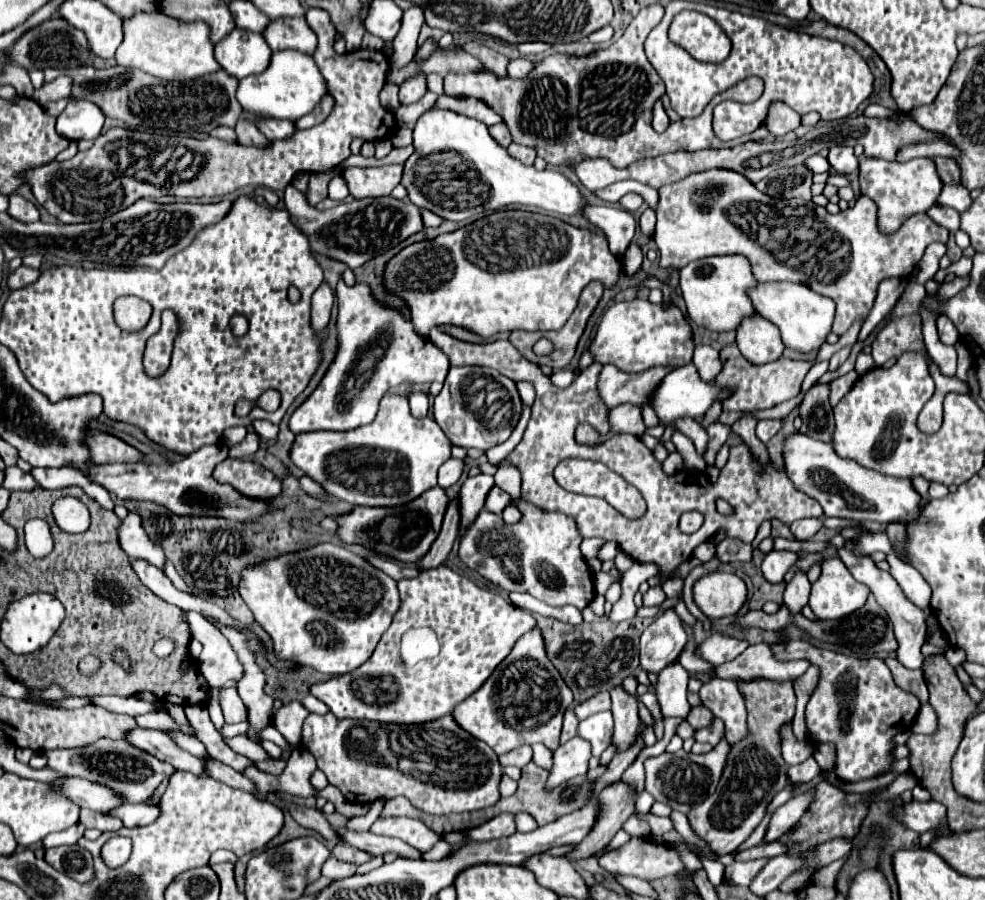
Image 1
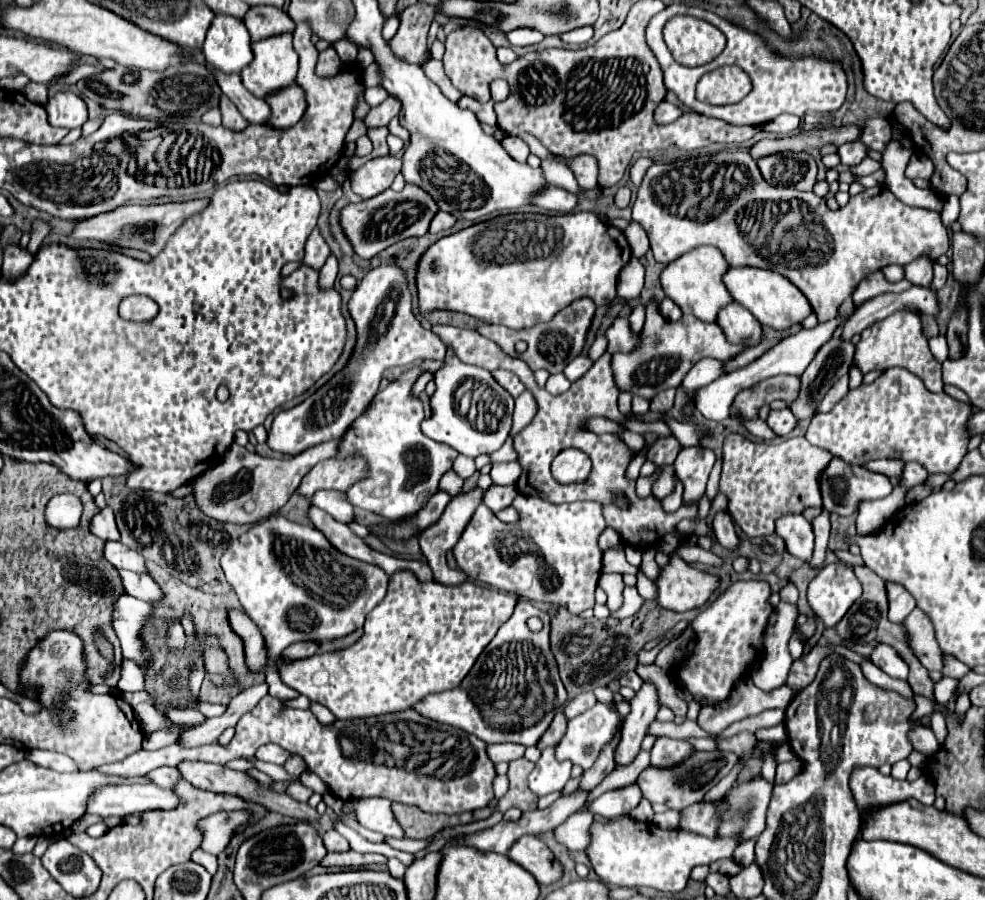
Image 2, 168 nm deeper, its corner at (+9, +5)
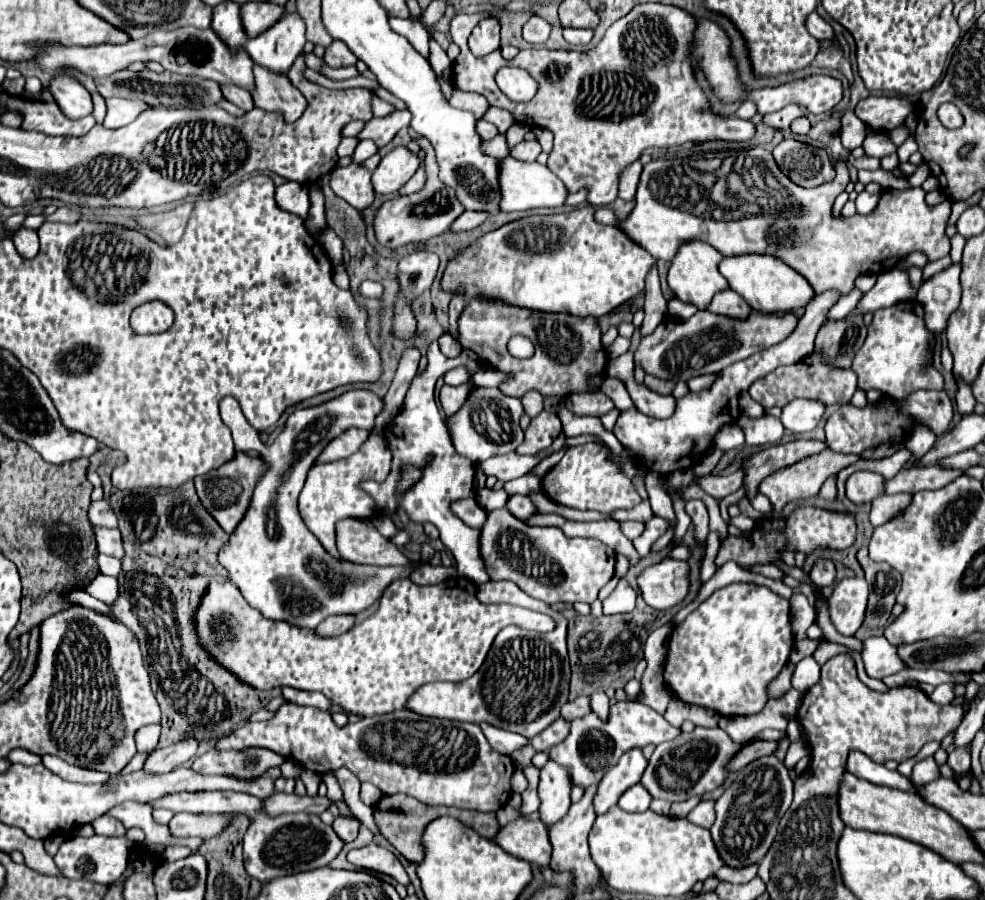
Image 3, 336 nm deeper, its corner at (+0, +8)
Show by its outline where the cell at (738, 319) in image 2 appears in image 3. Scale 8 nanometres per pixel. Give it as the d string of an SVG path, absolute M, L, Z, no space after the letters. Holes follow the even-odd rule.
M725 289L721 293L717 293L709 305L711 313L717 315L727 315L727 317L739 317L739 319L747 319L751 315L751 307L747 305L747 301L743 297L739 297L733 289Z

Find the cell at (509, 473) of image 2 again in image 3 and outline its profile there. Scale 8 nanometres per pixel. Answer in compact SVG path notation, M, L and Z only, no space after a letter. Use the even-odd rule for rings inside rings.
M564 448L561 449L561 451L557 451L557 453L553 453L551 457L547 457L547 459L543 459L539 465L535 465L531 471L529 471L529 475L537 475L537 477L543 477L561 457L564 456L566 450Z

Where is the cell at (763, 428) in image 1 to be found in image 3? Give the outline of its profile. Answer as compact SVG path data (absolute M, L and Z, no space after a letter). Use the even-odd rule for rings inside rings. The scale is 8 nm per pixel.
M795 399L783 407L781 423L791 433L807 433L817 427L823 411L825 411L825 407L817 401Z

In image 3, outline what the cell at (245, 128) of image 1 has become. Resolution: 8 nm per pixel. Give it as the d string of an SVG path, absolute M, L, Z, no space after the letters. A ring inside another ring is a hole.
M221 85L221 91L223 91L223 97L227 101L231 101L233 105L245 109L245 111L251 111L255 105L253 105L253 97L251 93L247 93L245 89L241 87L235 87L235 85Z

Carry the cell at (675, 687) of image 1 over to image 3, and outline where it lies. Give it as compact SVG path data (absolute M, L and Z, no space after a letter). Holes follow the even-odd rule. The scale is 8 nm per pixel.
M631 749L631 753L625 753L615 767L611 767L605 777L599 783L599 791L593 799L597 815L605 813L619 801L619 797L629 789L631 785L641 781L641 775L647 767L647 759L643 757L641 749Z

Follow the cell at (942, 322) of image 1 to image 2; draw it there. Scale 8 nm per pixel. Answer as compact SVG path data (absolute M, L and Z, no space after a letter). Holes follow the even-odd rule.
M938 335L928 340L930 350L933 356L943 363L948 358L948 345L946 339L942 335Z

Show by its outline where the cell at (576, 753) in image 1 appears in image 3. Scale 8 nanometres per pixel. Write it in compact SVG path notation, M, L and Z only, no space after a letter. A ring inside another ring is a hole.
M549 759L541 769L539 779L539 799L541 799L539 813L545 825L557 823L567 813L571 805L569 793L571 793L571 769Z

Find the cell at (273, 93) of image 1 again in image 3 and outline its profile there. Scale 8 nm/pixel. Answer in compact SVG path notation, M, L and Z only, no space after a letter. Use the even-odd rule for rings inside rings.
M287 13L271 29L247 41L245 51L253 63L273 71L287 73L303 51L305 45L305 25L297 13Z

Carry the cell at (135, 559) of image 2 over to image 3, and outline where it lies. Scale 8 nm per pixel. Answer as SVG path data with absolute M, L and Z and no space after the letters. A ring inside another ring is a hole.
M95 527L95 537L97 537L97 547L99 553L123 559L123 537L119 529L103 529L103 527Z

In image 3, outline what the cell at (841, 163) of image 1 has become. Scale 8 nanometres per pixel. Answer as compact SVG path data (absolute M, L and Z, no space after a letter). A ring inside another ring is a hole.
M873 133L873 135L865 137L863 149L865 149L867 157L879 157L881 159L881 157L893 153L897 147L889 141L889 137L885 133Z

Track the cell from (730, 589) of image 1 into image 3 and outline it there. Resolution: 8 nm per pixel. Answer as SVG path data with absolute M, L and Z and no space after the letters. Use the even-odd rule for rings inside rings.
M663 559L651 565L639 577L639 589L645 603L653 609L671 609L689 595L689 563L679 559Z

